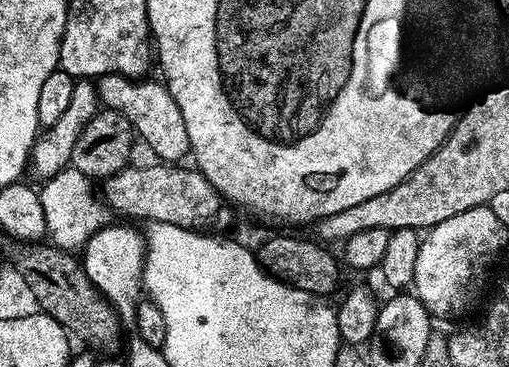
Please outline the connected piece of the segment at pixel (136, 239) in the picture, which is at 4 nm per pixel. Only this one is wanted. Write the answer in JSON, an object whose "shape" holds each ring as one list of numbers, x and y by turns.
{"shape":[[109,223,99,228,82,250,82,263,90,282,112,304,121,321,132,322,136,318,136,307,142,299,144,286,144,261,148,258,148,246,144,233,138,227,127,228,127,223]]}

